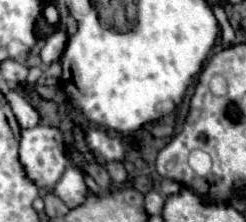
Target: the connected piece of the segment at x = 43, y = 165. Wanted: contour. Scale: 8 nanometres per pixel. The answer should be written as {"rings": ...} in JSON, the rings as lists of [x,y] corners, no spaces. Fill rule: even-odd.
{"rings":[[[43,124],[21,132],[19,158],[37,188],[51,188],[69,166],[61,132]]]}

